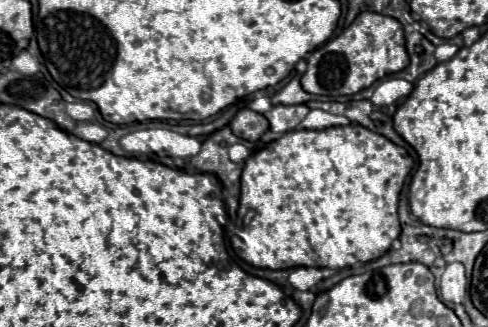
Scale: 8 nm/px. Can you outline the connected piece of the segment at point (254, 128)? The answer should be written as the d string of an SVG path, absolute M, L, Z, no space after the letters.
M241 108L235 118L231 120L231 130L235 136L249 140L249 142L257 142L261 138L263 132L269 130L269 122L263 114L253 112L249 108Z

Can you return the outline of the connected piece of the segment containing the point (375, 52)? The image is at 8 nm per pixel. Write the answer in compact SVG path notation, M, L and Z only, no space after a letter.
M361 12L337 38L321 44L307 56L307 72L301 76L301 86L305 92L317 96L347 96L369 88L387 74L399 72L407 64L409 56L405 50L401 22L385 14Z

